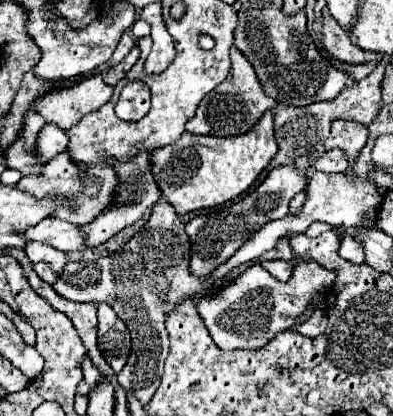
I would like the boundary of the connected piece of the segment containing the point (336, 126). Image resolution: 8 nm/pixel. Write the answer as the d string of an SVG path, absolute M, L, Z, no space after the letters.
M337 120L333 122L331 134L325 140L325 148L341 148L345 150L349 162L353 162L366 144L367 138L369 138L367 126L349 120Z

